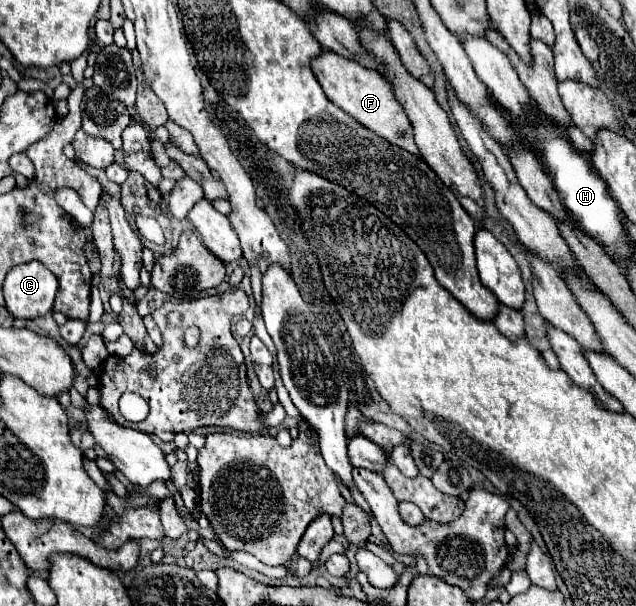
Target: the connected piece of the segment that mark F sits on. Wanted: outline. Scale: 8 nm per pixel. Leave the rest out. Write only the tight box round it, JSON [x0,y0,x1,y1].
[311,50,419,154]

